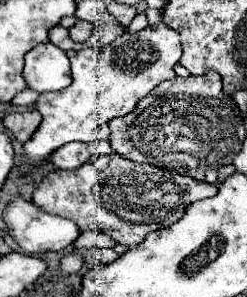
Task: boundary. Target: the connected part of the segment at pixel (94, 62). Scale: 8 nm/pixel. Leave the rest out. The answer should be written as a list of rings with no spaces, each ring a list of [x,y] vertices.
[[[164,22],[146,26],[136,34],[122,34],[104,50],[84,48],[72,58],[72,84],[60,92],[40,94],[36,110],[42,114],[42,122],[32,138],[24,144],[22,172],[46,162],[52,150],[68,142],[96,142],[108,140],[108,120],[126,116],[136,104],[150,94],[160,82],[174,78],[174,64],[180,60],[180,36]]]

